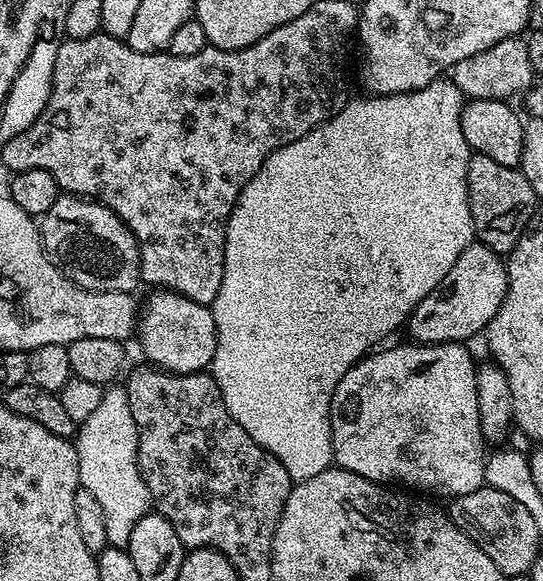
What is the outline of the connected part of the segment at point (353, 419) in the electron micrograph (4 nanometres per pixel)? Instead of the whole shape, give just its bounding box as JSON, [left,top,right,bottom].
[329,342,487,498]

